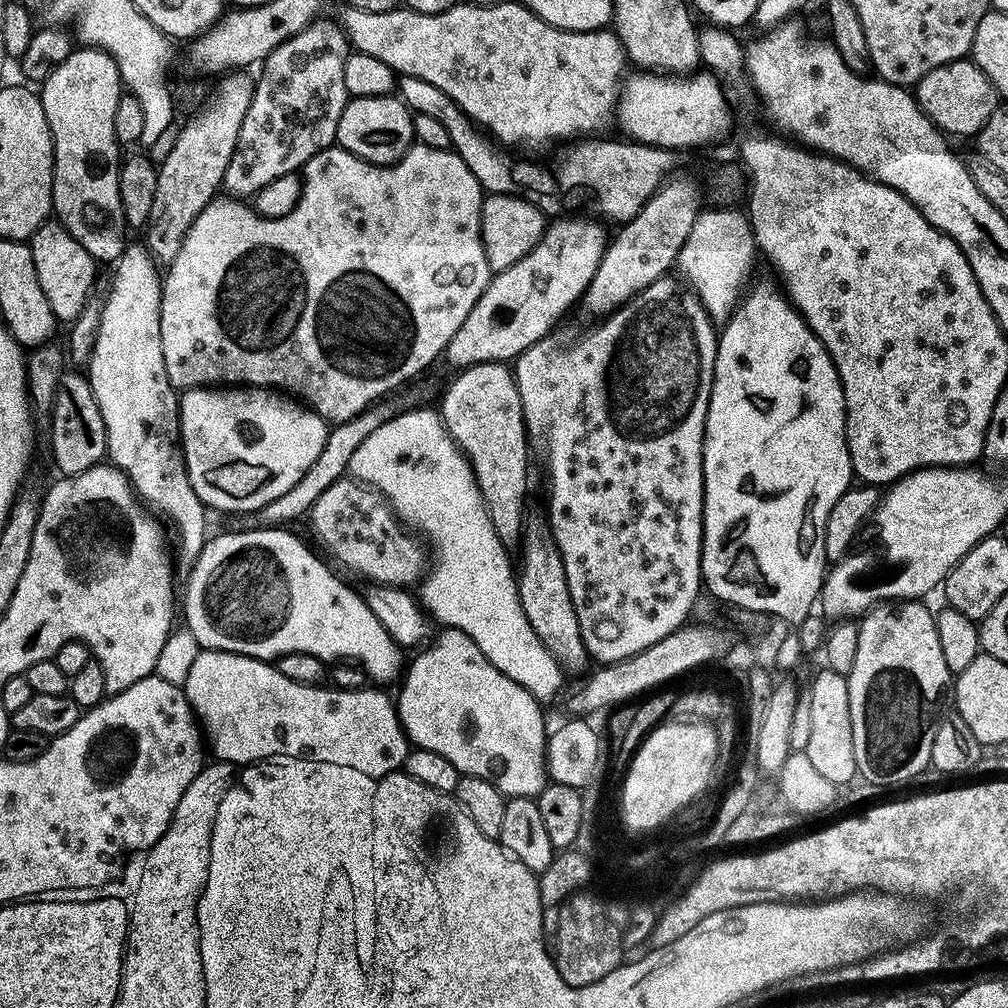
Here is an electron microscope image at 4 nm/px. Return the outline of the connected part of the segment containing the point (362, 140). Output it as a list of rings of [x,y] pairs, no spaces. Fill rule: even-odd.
[[[395,95],[354,96],[338,118],[335,143],[368,164],[391,166],[401,160],[414,143],[413,113]]]

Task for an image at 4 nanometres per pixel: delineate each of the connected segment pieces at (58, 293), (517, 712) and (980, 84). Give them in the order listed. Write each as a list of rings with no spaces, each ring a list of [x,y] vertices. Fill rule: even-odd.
[[[46,222],[30,237],[34,254],[34,270],[38,270],[38,282],[42,282],[42,294],[50,302],[57,321],[71,322],[80,317],[82,310],[89,307],[88,295],[96,280],[97,261],[77,242],[59,222]]]
[[[445,627],[441,632],[444,633],[437,638],[433,648],[426,649],[413,664],[411,661],[407,665],[399,685],[398,715],[409,741],[415,747],[442,754],[442,758],[454,762],[456,769],[465,776],[486,778],[505,797],[539,796],[550,780],[547,760],[549,733],[544,732],[541,701],[495,668],[463,630]]]
[[[968,58],[931,69],[920,77],[918,87],[918,103],[924,115],[945,133],[957,132],[960,136],[968,136],[971,132],[972,135],[979,133],[994,111],[994,85],[988,79],[987,72]]]

